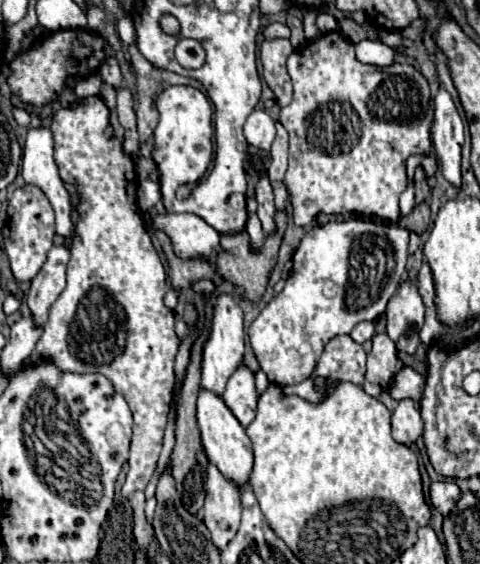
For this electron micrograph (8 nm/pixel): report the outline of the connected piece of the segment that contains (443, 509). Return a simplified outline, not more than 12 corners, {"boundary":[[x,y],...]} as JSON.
{"boundary":[[453,480],[431,482],[431,504],[443,516],[451,512],[461,490]]}

